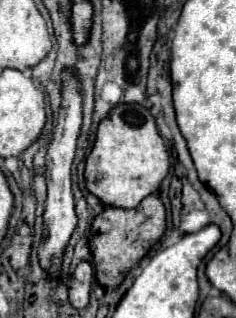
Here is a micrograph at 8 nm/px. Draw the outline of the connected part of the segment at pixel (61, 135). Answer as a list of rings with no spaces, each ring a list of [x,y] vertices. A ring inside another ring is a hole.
[[[64,69],[62,71],[62,105],[58,111],[58,123],[54,129],[54,137],[50,141],[48,153],[46,153],[46,185],[48,185],[48,199],[46,199],[46,211],[44,211],[44,237],[40,245],[40,265],[50,273],[56,275],[58,271],[52,271],[52,257],[56,257],[56,263],[60,263],[60,257],[68,245],[68,239],[76,227],[76,213],[74,213],[74,199],[70,189],[70,167],[76,153],[76,139],[82,127],[82,89],[76,69]]]

